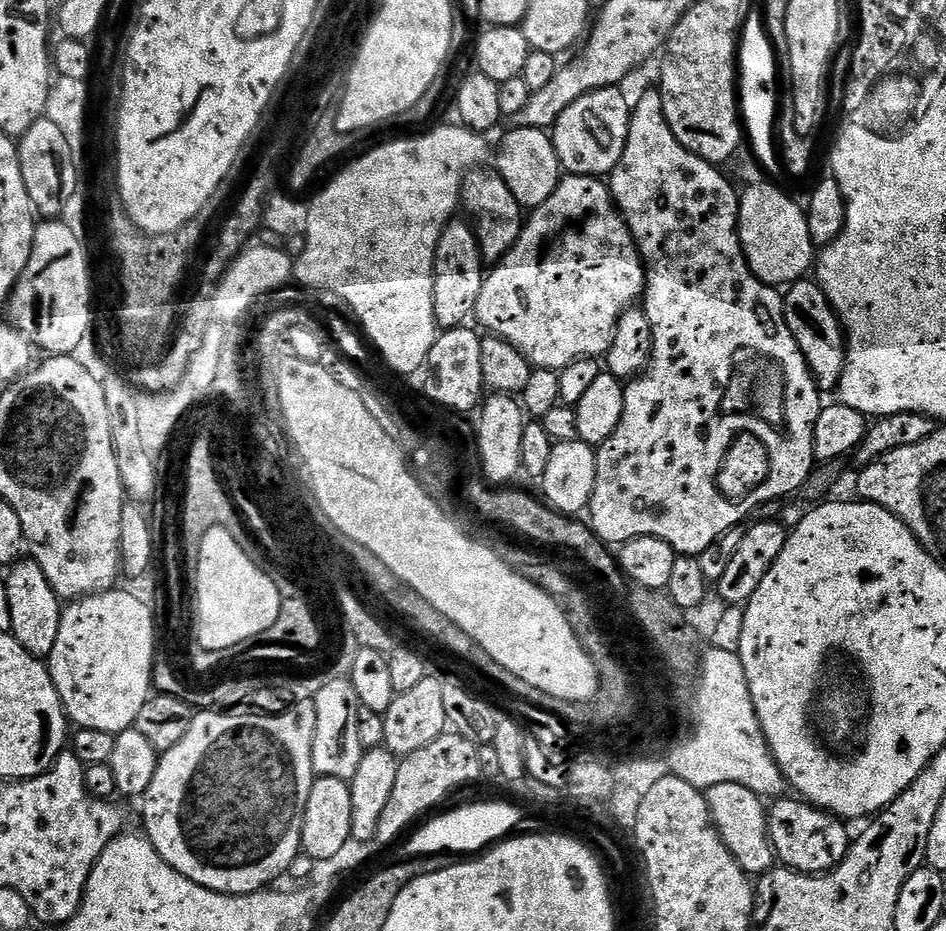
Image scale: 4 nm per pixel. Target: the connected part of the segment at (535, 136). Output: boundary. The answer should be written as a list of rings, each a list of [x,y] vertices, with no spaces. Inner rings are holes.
[[[512,128],[500,144],[500,153],[495,153],[494,168],[510,186],[510,194],[518,198],[521,209],[531,210],[542,206],[554,194],[562,179],[560,159],[552,137],[543,128]]]

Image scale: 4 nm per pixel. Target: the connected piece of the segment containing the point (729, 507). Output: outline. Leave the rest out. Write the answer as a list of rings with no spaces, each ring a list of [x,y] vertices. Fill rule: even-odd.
[[[659,91],[642,93],[637,100],[634,100],[630,111],[632,117],[628,127],[626,146],[622,150],[622,158],[618,166],[614,166],[614,170],[610,173],[610,191],[612,199],[616,201],[616,206],[620,209],[621,216],[628,223],[632,237],[636,240],[636,248],[639,249],[640,256],[644,260],[646,275],[642,307],[646,318],[650,318],[652,327],[652,357],[648,367],[624,389],[624,409],[622,422],[618,422],[618,430],[614,430],[612,437],[596,448],[596,485],[586,512],[587,515],[592,515],[592,520],[590,519],[592,531],[608,546],[623,546],[638,538],[658,538],[670,545],[681,556],[699,557],[700,553],[705,552],[719,536],[739,529],[740,523],[759,504],[768,504],[779,496],[788,496],[791,492],[799,493],[803,489],[804,483],[814,469],[814,426],[818,422],[818,414],[822,407],[822,401],[820,401],[822,392],[815,376],[808,368],[806,358],[794,334],[790,334],[790,326],[786,326],[783,295],[773,285],[763,284],[746,262],[740,241],[740,197],[737,189],[732,189],[731,182],[720,173],[723,171],[717,165],[692,153],[678,142],[678,138],[674,138],[674,130],[670,130],[666,122],[666,114],[662,110],[662,98]],[[770,356],[776,356],[778,360],[784,361],[784,368],[790,380],[788,426],[786,426],[784,414],[780,414],[782,416],[780,422],[768,420],[754,400],[750,400],[742,408],[726,408],[726,398],[728,398],[734,378],[748,366],[759,365],[760,370],[768,370],[765,364],[770,361]]]

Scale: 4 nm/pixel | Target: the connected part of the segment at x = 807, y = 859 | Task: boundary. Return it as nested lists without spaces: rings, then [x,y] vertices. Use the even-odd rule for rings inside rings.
[[[777,799],[773,803],[776,805],[768,808],[768,837],[772,839],[772,850],[779,863],[791,868],[793,872],[809,876],[834,871],[844,861],[852,846],[853,837],[848,836],[849,825],[839,816],[833,816],[822,808],[815,808],[799,799],[788,799]]]

